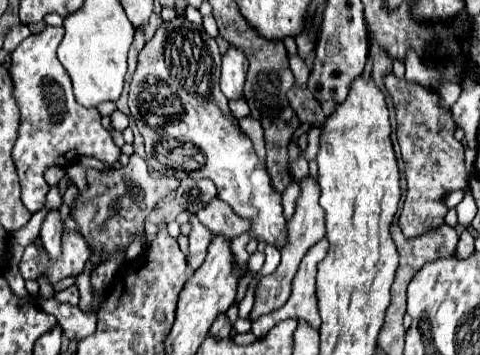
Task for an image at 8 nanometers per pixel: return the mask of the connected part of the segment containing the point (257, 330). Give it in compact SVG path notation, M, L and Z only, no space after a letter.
M321 239L303 257L293 279L293 291L291 291L289 301L281 309L269 315L263 315L252 322L251 331L257 338L265 336L273 326L289 317L303 319L313 329L319 329L321 319L317 313L317 299L315 299L315 273L317 273L317 263L325 255L327 255L327 243L325 239Z

